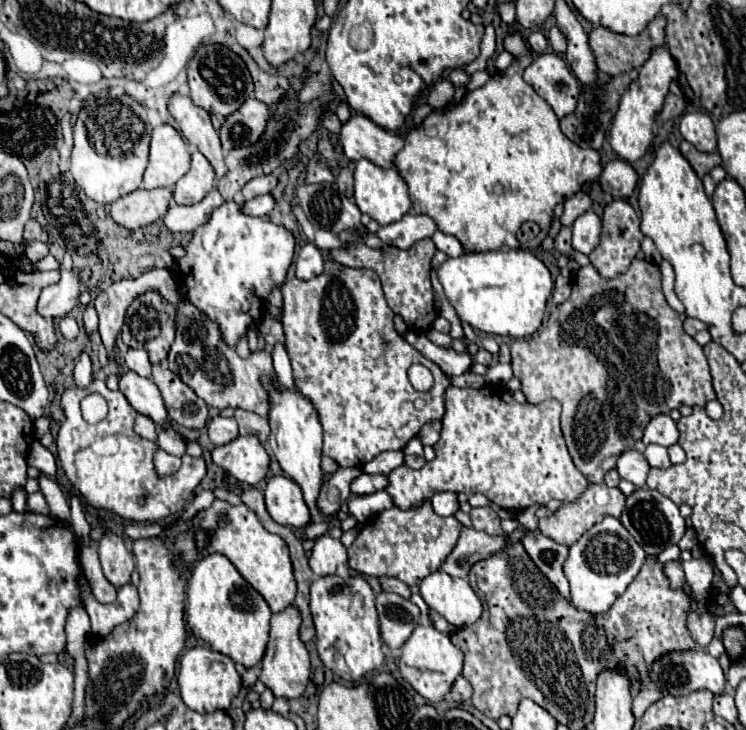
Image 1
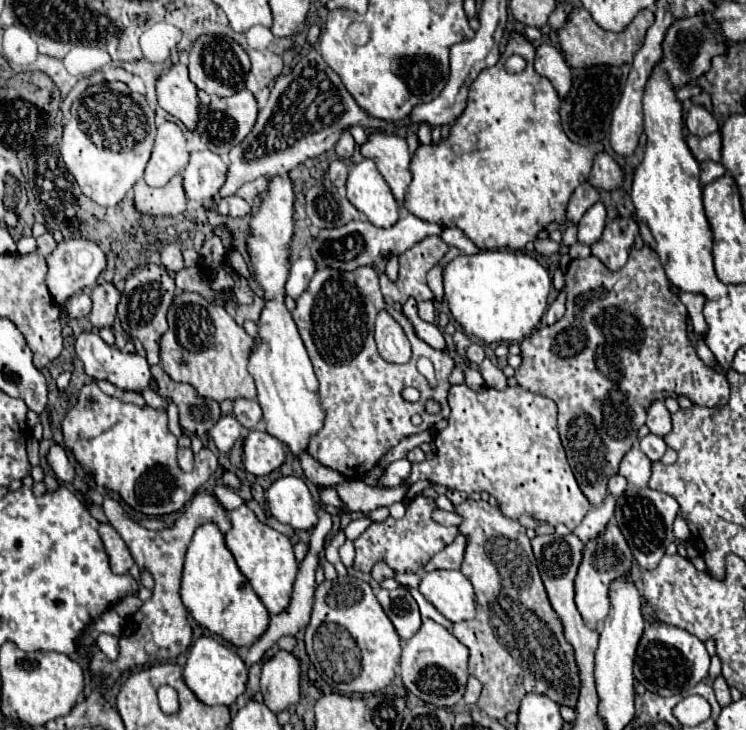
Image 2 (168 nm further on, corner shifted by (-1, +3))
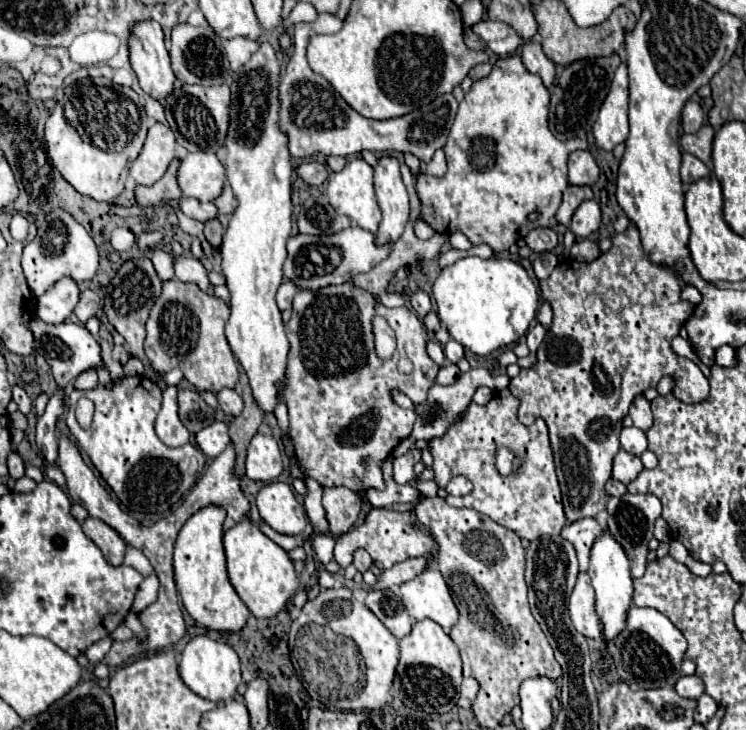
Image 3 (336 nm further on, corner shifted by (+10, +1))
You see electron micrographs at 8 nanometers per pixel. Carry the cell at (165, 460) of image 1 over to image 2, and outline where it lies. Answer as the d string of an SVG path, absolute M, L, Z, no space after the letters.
M179 448L177 452L177 462L179 462L179 468L189 472L193 468L193 452L189 448Z

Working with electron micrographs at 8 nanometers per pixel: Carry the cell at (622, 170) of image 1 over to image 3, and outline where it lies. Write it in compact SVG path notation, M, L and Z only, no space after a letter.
M576 150L568 158L568 180L576 186L592 186L598 180L598 164L588 150Z

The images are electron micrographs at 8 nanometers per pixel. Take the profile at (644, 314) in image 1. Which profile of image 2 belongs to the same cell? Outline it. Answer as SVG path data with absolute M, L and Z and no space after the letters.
M643 246L641 250L633 248L629 262L615 272L609 272L595 256L571 260L565 272L565 288L565 316L551 326L537 328L537 332L521 342L523 362L517 368L515 378L521 388L557 400L559 434L567 460L583 494L595 504L605 498L607 480L617 474L621 458L637 440L641 410L647 410L657 400L669 396L679 398L681 394L699 406L725 406L729 400L729 384L725 374L715 372L697 356L695 346L687 338L687 308L669 290L669 280L659 256L649 246Z

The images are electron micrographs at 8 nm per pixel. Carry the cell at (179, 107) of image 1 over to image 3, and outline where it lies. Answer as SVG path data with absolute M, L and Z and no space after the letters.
M154 20L136 22L130 28L128 52L142 90L158 100L164 100L172 92L176 76L170 68L170 56L164 48L160 24Z

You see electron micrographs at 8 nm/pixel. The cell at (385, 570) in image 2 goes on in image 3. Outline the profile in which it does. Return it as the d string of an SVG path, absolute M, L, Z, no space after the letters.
M364 548L354 550L354 566L358 568L358 572L366 572L370 568L370 564L372 564L372 558Z

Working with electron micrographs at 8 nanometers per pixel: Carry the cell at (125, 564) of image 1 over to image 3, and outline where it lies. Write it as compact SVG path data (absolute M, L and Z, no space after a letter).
M88 516L84 522L82 522L82 530L84 534L102 550L104 558L114 564L114 566L120 566L122 560L124 560L124 550L126 550L126 542L120 538L120 534L110 528L108 524L104 524L102 520L98 518L92 518Z

